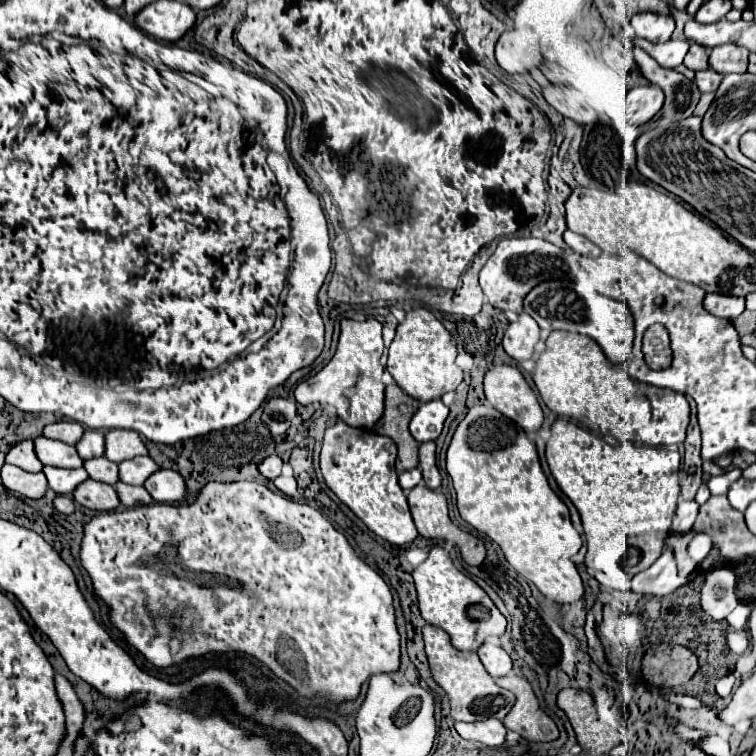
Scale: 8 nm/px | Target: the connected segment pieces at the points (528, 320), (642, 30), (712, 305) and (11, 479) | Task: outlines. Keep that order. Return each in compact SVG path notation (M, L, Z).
M519 314L517 322L511 322L503 336L505 352L515 360L529 360L535 352L535 344L539 342L539 326L529 314Z
M639 12L631 18L635 34L649 42L667 42L675 30L673 16L663 16L655 12Z
M707 294L703 306L705 306L705 310L709 310L717 318L735 320L745 310L745 298L733 298L733 296L721 296L721 294Z
M3 464L1 480L3 480L3 486L7 490L19 492L21 496L27 496L27 498L33 498L33 500L43 498L43 494L47 492L45 474L41 474L41 472L31 474L31 472L17 468L17 466L11 466L11 464Z

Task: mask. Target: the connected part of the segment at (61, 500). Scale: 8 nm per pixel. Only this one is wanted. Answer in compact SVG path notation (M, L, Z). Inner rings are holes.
M57 496L57 498L53 500L53 506L55 506L61 514L71 514L71 512L75 510L75 504L73 504L73 500L71 500L69 496Z

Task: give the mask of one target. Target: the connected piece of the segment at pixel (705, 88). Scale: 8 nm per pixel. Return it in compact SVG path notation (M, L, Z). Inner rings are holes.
M701 70L701 72L695 72L695 84L699 86L701 92L715 92L717 86L721 84L721 78L723 74L715 72L715 70Z

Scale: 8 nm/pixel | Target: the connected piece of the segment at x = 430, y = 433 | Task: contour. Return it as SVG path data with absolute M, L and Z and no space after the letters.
M431 400L421 404L415 416L411 418L411 426L409 426L413 438L417 442L437 440L443 430L443 422L447 414L449 414L449 408L441 400Z

